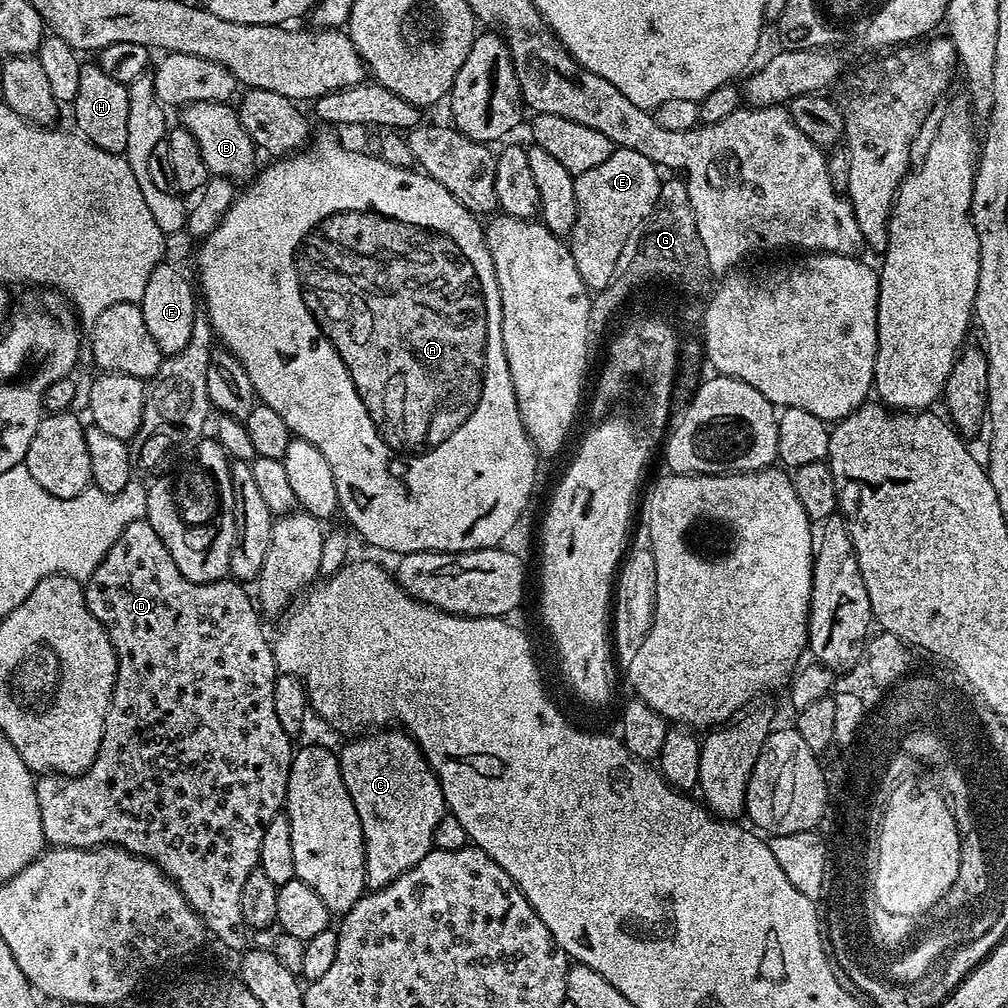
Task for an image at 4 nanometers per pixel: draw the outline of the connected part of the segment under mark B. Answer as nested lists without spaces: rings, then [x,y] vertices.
[[[222,100],[194,102],[183,105],[182,112],[182,127],[194,134],[194,140],[198,142],[198,150],[202,154],[202,162],[206,162],[212,176],[227,176],[232,181],[241,182],[253,175],[257,167],[258,149],[250,134],[246,134],[246,126],[242,126],[239,111],[231,103]]]

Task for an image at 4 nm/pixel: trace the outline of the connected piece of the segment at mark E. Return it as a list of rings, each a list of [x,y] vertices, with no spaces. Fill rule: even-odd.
[[[613,147],[606,162],[575,177],[574,198],[578,198],[578,218],[566,243],[572,252],[574,266],[578,266],[578,274],[582,274],[582,282],[593,293],[598,293],[609,285],[630,232],[654,210],[662,172],[658,165],[646,158],[646,154]]]

